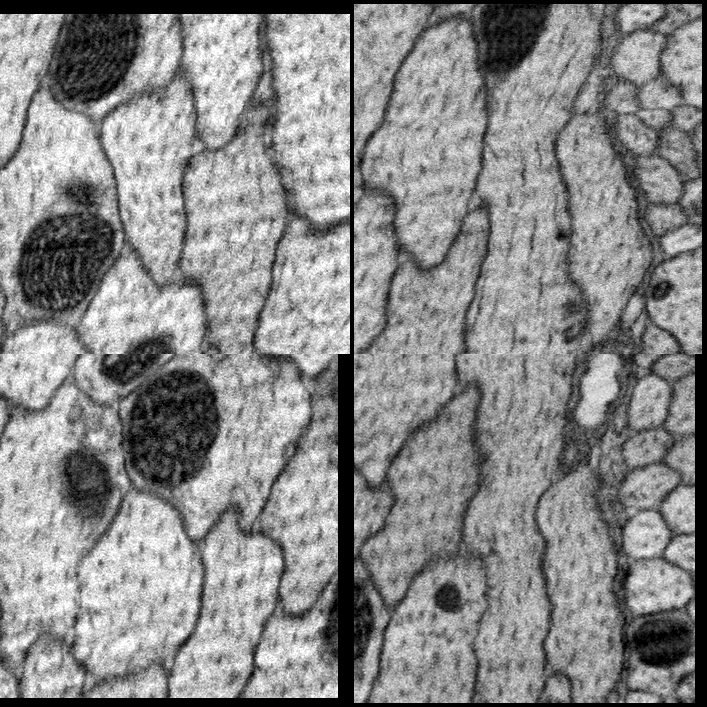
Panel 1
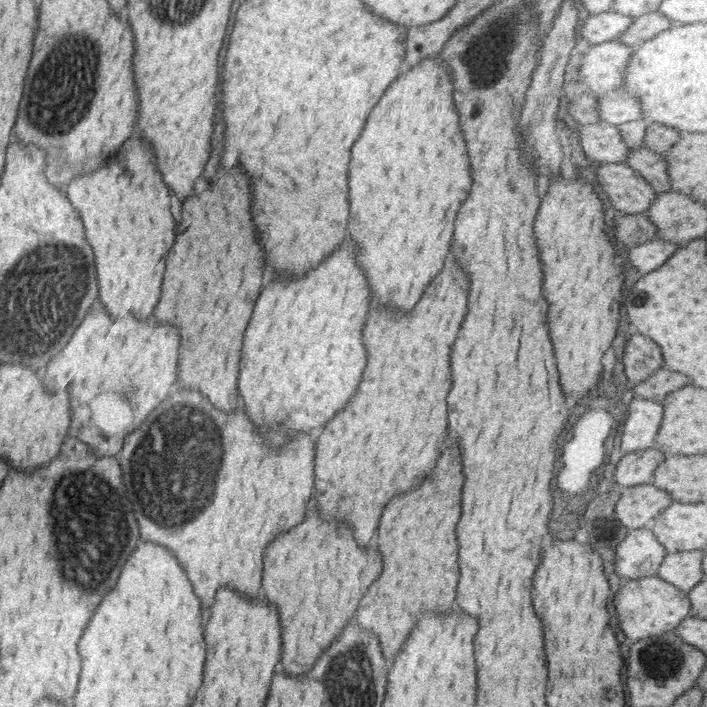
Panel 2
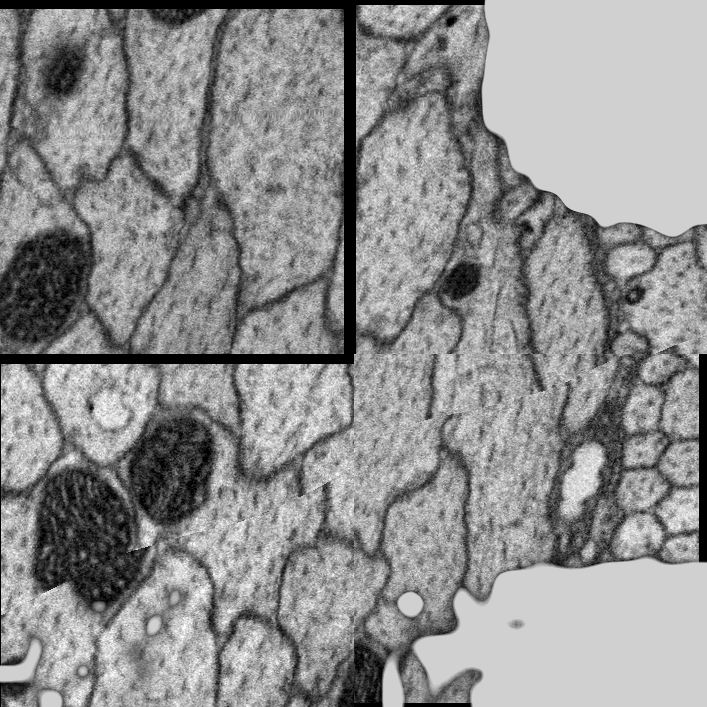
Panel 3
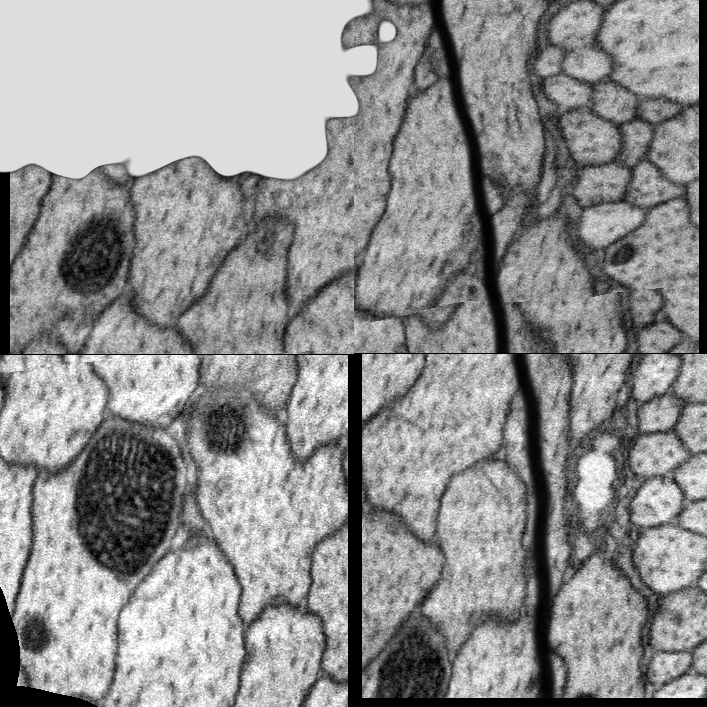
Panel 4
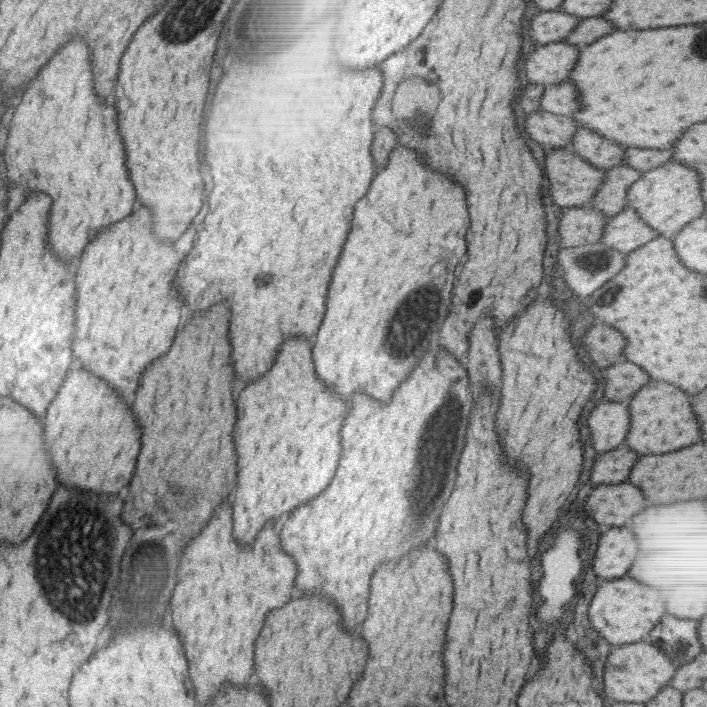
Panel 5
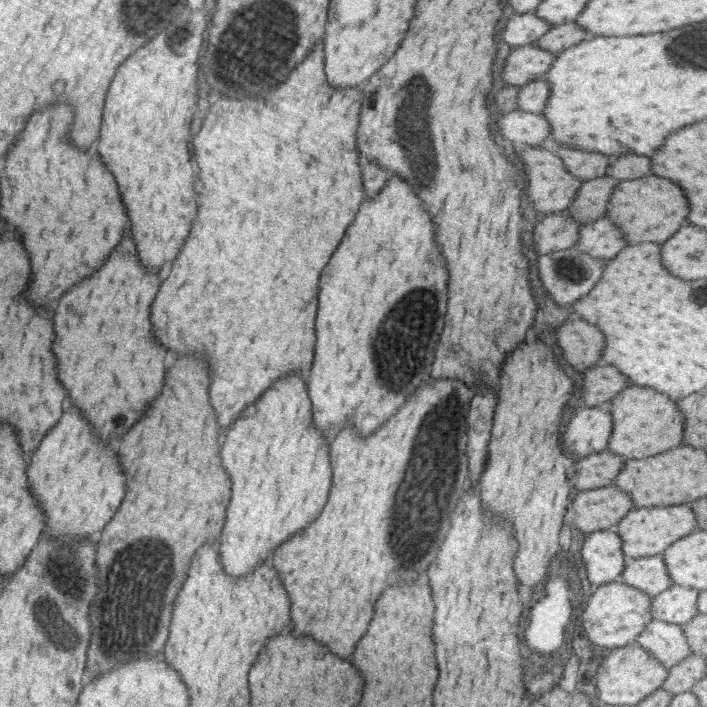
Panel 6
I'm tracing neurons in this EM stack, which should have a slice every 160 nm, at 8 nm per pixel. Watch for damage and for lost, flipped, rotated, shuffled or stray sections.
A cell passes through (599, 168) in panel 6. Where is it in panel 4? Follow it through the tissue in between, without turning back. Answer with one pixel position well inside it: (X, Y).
(610, 100)

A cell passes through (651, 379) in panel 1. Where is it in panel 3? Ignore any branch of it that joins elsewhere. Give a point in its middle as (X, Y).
(639, 414)

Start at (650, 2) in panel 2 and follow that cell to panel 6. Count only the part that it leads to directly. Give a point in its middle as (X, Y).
(562, 6)

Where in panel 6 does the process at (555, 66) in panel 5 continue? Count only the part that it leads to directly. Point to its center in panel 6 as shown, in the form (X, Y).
(523, 64)

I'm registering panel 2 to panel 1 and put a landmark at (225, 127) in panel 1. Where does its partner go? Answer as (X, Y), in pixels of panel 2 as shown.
(201, 149)

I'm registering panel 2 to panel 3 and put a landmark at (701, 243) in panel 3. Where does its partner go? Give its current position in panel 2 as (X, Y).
(697, 246)

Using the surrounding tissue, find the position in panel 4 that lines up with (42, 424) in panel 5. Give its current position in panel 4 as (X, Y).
(81, 381)

